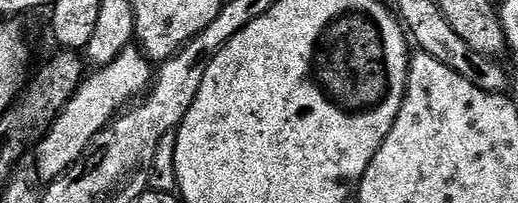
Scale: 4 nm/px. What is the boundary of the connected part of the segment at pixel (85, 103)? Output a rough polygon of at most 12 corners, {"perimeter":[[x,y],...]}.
{"perimeter":[[134,46],[87,75],[37,141],[61,178],[152,83]]}

